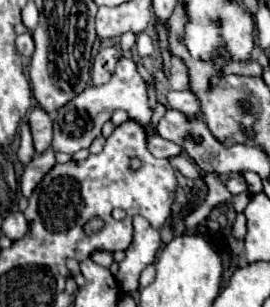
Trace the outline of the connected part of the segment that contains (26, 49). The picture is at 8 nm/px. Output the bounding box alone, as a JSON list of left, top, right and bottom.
[16,33,34,57]

